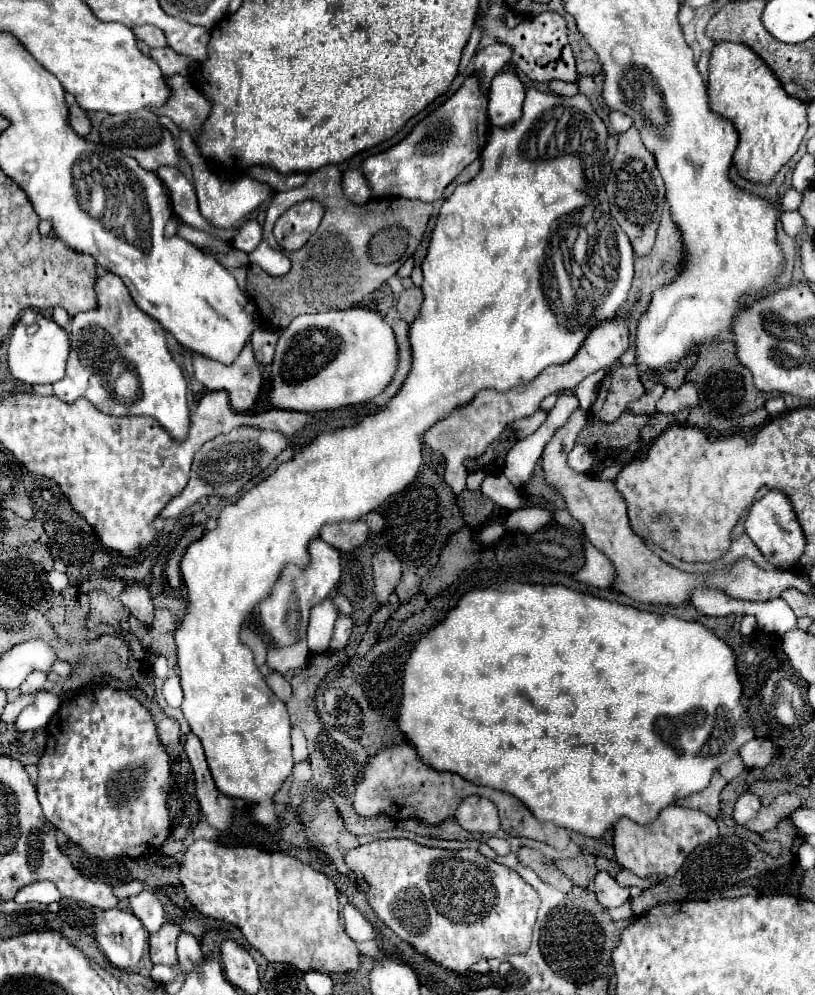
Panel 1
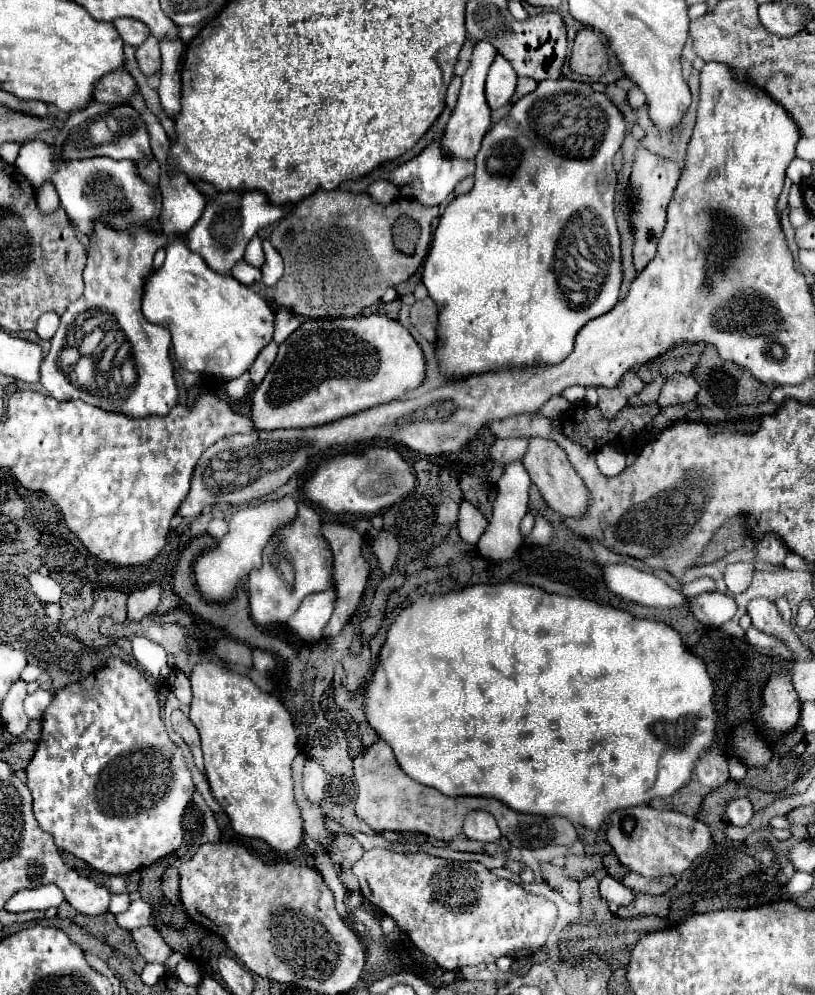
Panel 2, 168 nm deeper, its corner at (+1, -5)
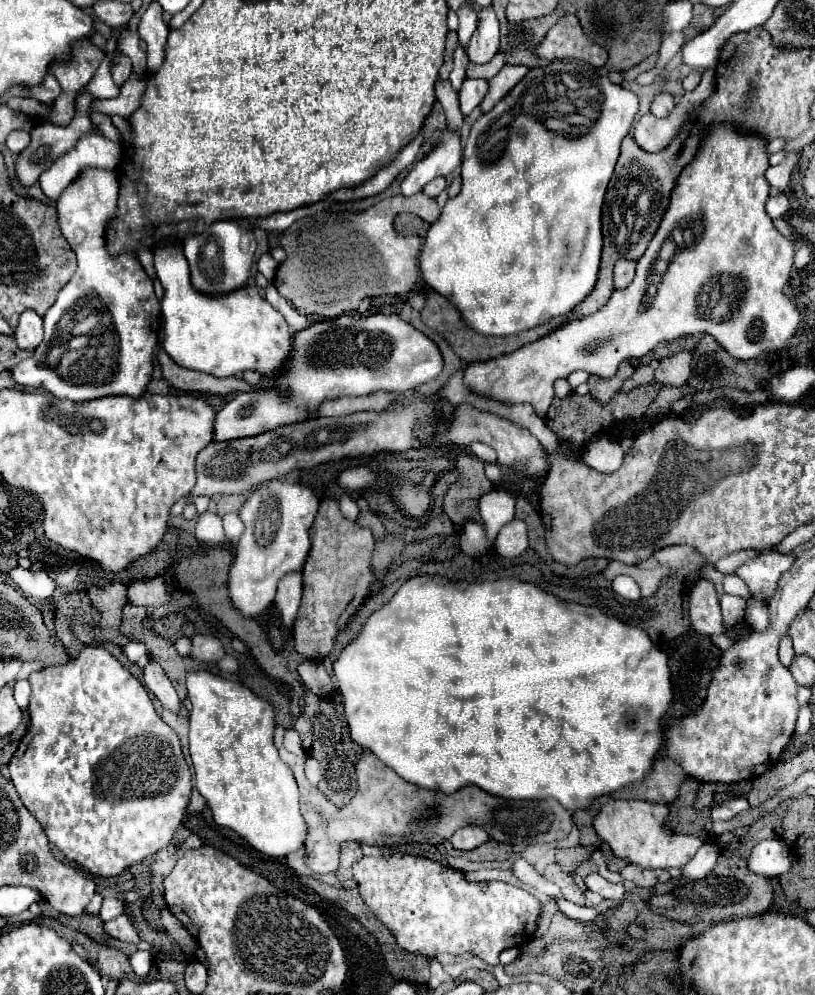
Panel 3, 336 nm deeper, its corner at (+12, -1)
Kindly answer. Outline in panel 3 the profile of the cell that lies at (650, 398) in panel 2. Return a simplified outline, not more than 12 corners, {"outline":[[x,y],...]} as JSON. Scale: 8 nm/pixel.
{"outline":[[658,360],[638,366],[624,390],[652,382]]}

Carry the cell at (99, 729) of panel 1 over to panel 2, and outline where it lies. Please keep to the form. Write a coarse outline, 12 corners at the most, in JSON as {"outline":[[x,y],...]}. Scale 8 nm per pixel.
{"outline":[[119,658],[59,690],[41,830],[127,874],[183,842],[193,778]]}

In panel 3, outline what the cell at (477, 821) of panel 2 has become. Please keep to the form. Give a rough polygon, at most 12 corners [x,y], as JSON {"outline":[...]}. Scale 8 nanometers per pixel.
{"outline":[[480,826],[454,832],[450,844],[456,850],[474,850],[488,840]]}

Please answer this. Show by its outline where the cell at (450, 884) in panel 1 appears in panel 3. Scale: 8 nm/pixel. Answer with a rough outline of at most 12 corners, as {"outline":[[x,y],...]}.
{"outline":[[410,854],[352,866],[366,906],[414,954],[498,966],[540,902]]}

